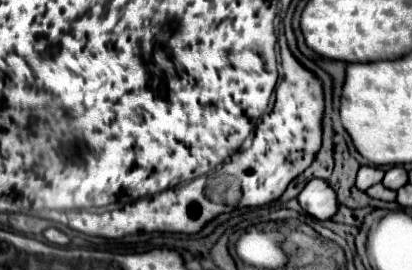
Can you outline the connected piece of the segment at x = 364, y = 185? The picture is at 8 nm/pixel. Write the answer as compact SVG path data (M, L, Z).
M366 165L366 167L360 167L358 177L356 177L356 185L358 185L358 189L360 189L360 191L366 191L368 187L372 187L372 185L380 183L380 181L382 181L382 177L384 177L384 171L382 171L382 169Z

